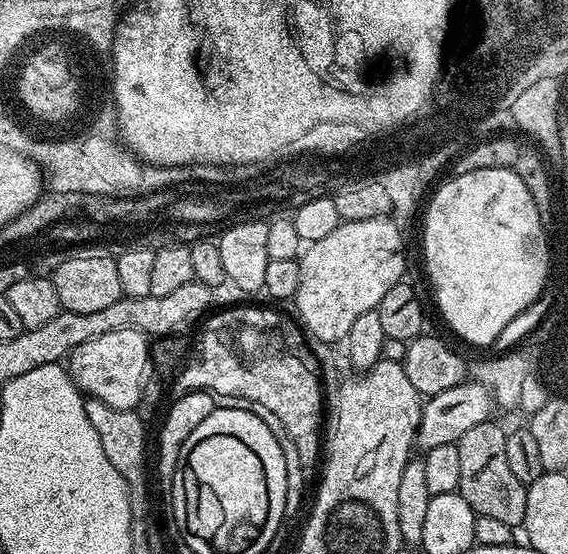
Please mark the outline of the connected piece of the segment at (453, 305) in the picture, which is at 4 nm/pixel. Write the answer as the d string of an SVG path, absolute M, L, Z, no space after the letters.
M475 169L471 173L453 175L433 193L428 196L429 208L424 208L423 215L425 213L425 267L433 282L437 307L459 338L477 347L492 348L499 333L503 333L523 309L542 298L544 291L541 290L550 282L545 274L545 259L551 252L545 236L546 220L542 219L523 177L511 169Z

